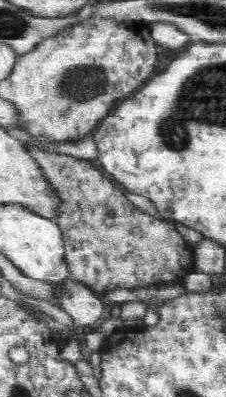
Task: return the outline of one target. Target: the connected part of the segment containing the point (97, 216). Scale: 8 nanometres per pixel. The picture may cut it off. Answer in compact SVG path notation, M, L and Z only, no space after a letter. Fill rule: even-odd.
M25 143L26 152L32 161L36 162L36 169L40 170L40 177L48 186L49 194L53 195L57 210L53 219L61 231L64 242L65 260L68 264L69 275L75 280L84 282L92 291L99 295L112 293L116 289L128 292L148 290L157 294L164 288L182 286L183 281L194 276L193 250L188 246L182 235L176 230L174 222L160 220L136 209L119 185L110 179L105 172L92 167L87 160L78 159L71 155L64 155L55 149L46 149L43 145Z

